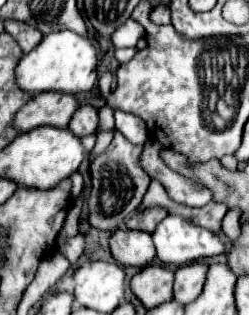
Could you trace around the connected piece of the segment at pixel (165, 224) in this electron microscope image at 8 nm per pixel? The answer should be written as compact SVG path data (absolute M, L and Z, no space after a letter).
M168 215L152 233L156 259L164 265L184 265L196 259L224 253L222 237L200 229L182 217Z

